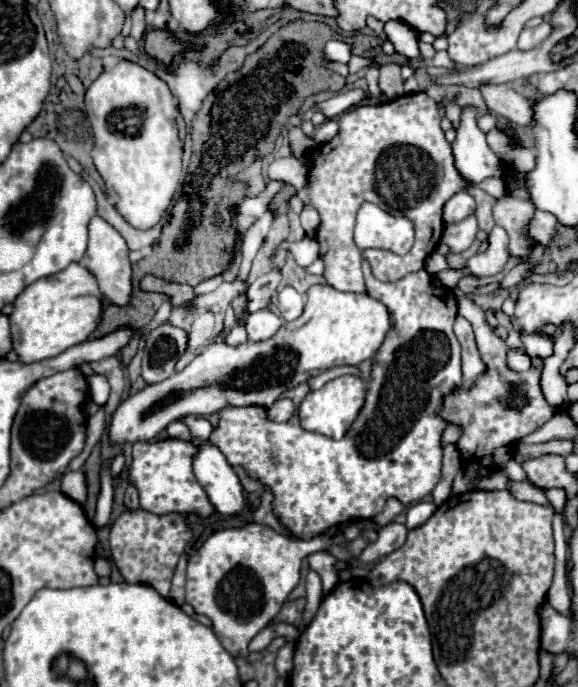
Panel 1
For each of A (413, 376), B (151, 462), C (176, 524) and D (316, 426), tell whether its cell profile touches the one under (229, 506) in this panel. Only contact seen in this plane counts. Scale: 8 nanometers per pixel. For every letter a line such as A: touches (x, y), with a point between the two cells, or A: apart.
A: touches (222, 452)
B: touches (192, 469)
C: apart
D: apart

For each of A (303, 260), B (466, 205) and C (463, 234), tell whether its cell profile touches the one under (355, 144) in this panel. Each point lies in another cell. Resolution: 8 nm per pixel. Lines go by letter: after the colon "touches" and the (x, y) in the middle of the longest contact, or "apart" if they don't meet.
A: touches (318, 246)
B: touches (446, 202)
C: touches (442, 232)

